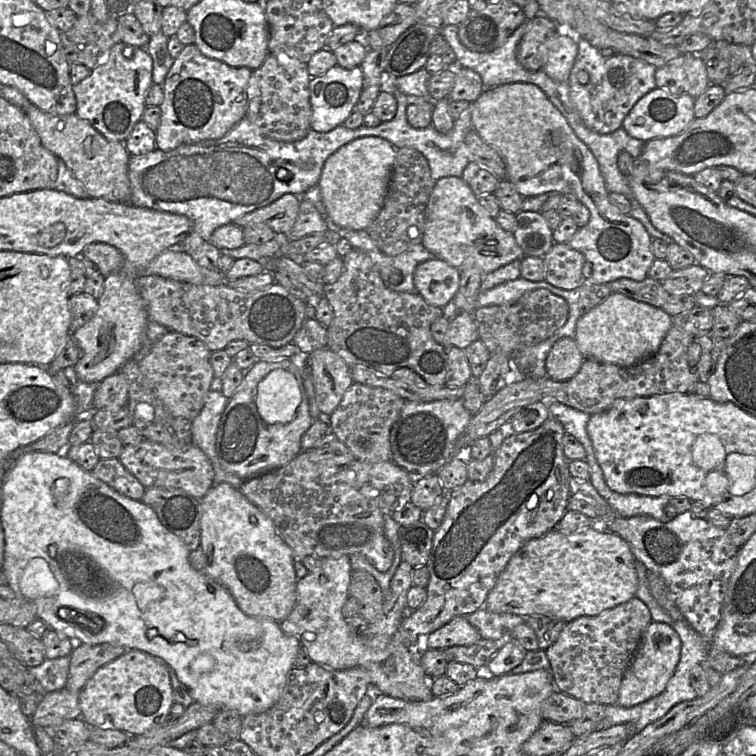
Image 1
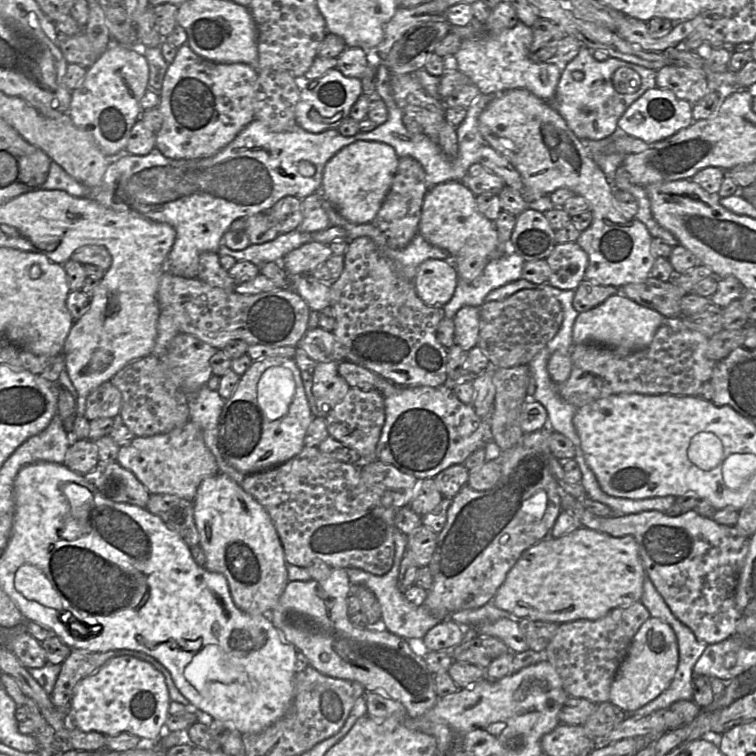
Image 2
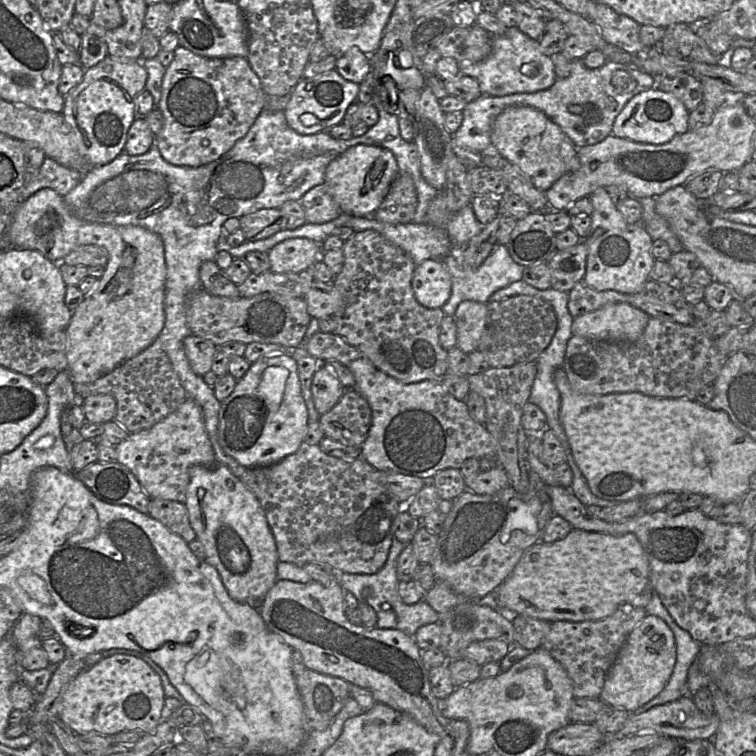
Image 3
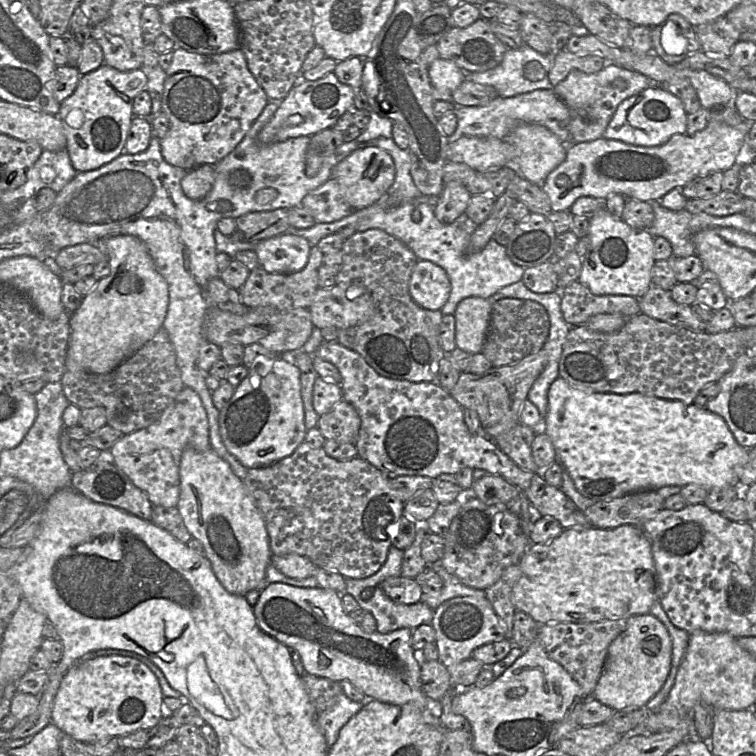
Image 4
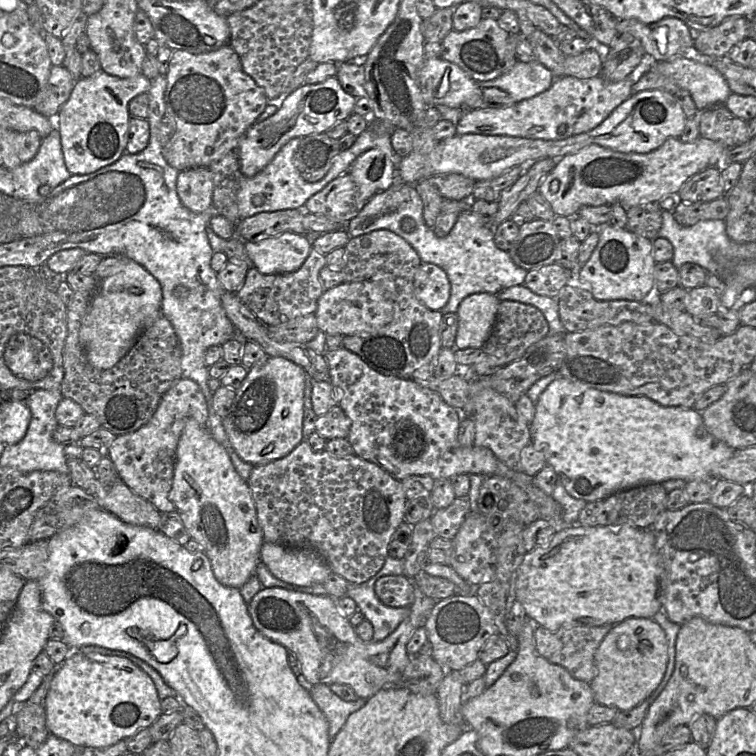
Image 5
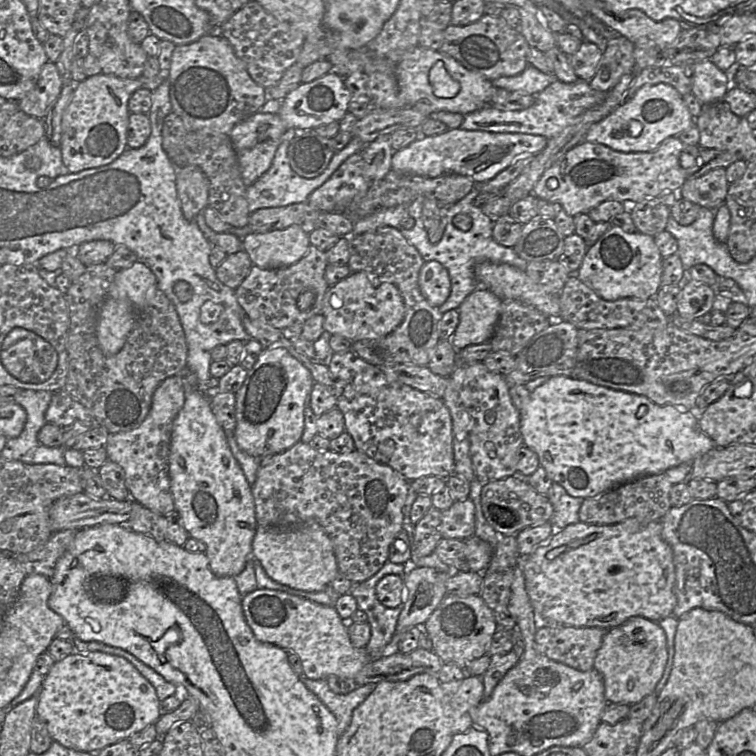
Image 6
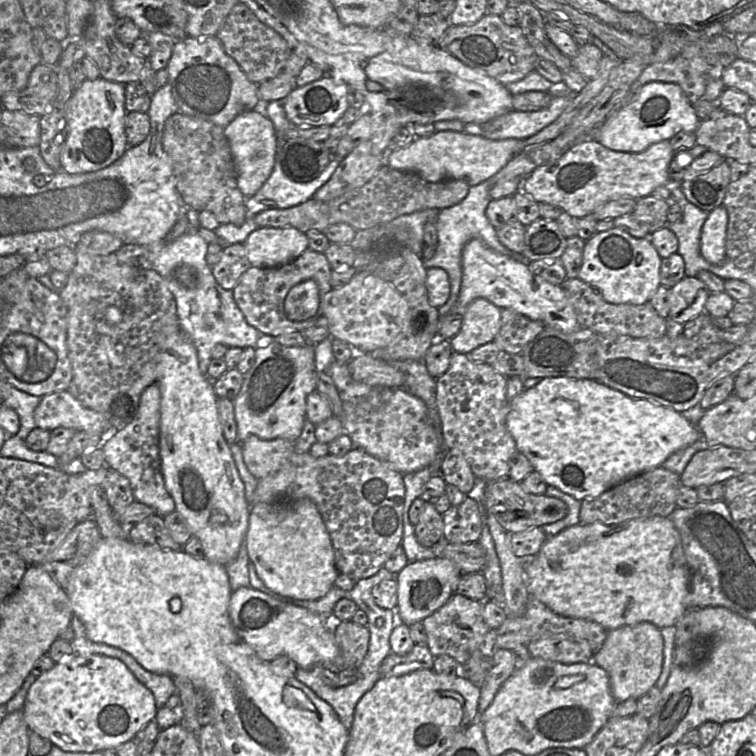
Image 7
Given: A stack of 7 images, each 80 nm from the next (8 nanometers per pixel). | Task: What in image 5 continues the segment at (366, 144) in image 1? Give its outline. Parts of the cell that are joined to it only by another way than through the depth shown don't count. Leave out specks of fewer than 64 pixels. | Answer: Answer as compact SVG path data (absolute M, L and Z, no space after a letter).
M370 148L355 159L348 172L362 200L367 202L394 183L395 166L384 151Z

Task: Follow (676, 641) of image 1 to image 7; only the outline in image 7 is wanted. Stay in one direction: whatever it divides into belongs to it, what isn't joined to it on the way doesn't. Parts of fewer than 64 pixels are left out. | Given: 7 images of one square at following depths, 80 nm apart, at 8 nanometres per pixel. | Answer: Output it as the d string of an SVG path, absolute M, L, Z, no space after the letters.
M644 621L608 630L607 637L600 650L594 654L592 662L608 673L614 699L616 701L624 701L627 699L639 699L656 684L662 671L663 659L664 639L661 631L654 624Z

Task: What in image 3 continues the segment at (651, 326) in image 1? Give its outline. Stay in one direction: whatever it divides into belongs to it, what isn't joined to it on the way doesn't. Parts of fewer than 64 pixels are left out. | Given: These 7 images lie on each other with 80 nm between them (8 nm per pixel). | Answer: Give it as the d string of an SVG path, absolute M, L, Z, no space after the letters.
M630 303L608 304L574 318L572 335L605 341L635 341L650 316Z

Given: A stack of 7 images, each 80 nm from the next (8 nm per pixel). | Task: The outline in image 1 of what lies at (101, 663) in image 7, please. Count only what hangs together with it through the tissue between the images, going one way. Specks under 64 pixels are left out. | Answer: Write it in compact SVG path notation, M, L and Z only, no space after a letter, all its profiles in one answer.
M138 649L124 654L100 667L79 692L81 719L89 726L114 728L131 736L144 734L163 725L173 704L170 667L159 657Z

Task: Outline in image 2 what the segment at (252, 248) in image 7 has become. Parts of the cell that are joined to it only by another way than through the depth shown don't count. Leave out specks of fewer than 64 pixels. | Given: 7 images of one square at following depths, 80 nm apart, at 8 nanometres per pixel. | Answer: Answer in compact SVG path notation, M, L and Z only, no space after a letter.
M309 241L286 254L280 264L289 275L310 274L331 255L328 245Z

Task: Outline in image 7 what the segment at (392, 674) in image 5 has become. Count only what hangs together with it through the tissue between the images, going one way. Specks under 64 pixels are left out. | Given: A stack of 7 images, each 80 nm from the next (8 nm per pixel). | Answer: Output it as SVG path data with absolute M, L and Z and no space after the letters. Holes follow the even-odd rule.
M438 556L432 559L409 562L396 575L398 584L398 612L402 624L410 626L422 622L443 606L456 592L462 573L449 559ZM240 587L231 593L229 616L244 641L264 661L287 655L298 667L310 669L323 666L338 674L343 668L340 648L335 640L334 619L322 616L292 603L283 602L250 587Z

